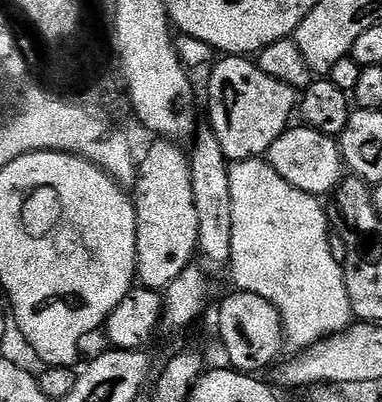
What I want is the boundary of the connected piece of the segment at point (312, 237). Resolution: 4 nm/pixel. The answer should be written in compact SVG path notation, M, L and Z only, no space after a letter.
M248 158L242 162L230 162L229 175L231 176L231 260L227 267L227 274L233 277L233 282L237 285L234 287L242 294L263 296L263 300L267 300L277 309L281 317L284 341L287 343L288 349L290 346L290 351L293 352L306 350L308 346L314 346L316 342L321 342L325 338L335 336L353 325L355 319L353 317L353 309L351 308L351 300L347 296L345 267L331 252L331 244L329 243L331 237L331 218L327 210L321 207L322 199L316 194L308 194L291 184L287 184L287 180L283 180L283 176L279 176L279 172L275 172L274 167L270 166L268 161L261 158Z

